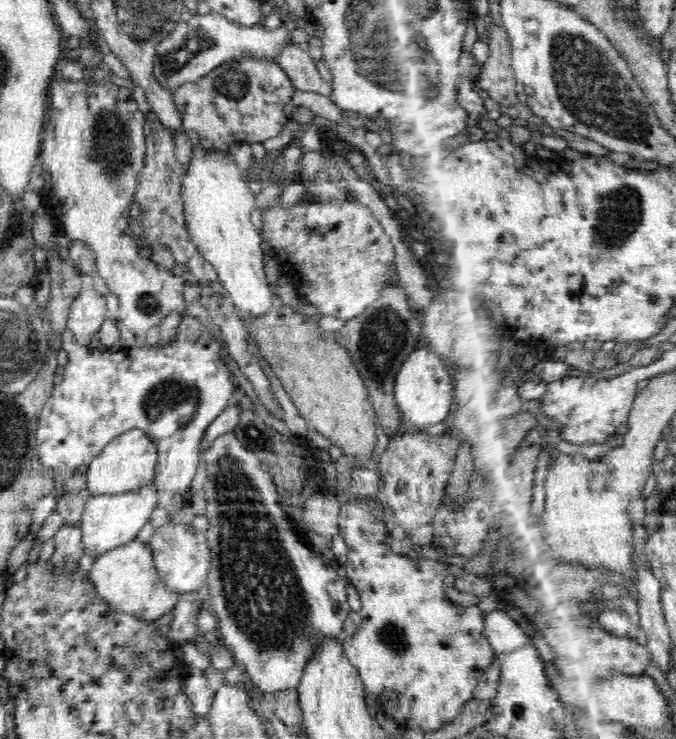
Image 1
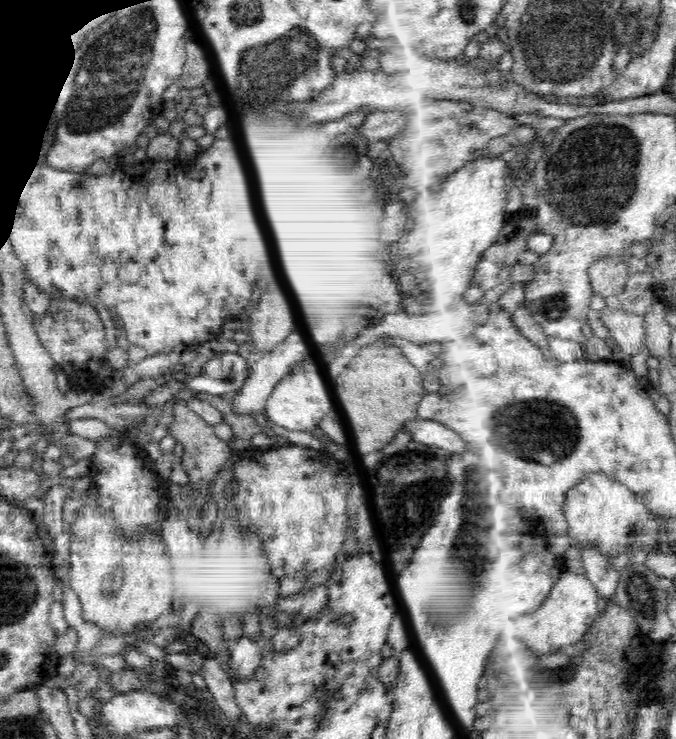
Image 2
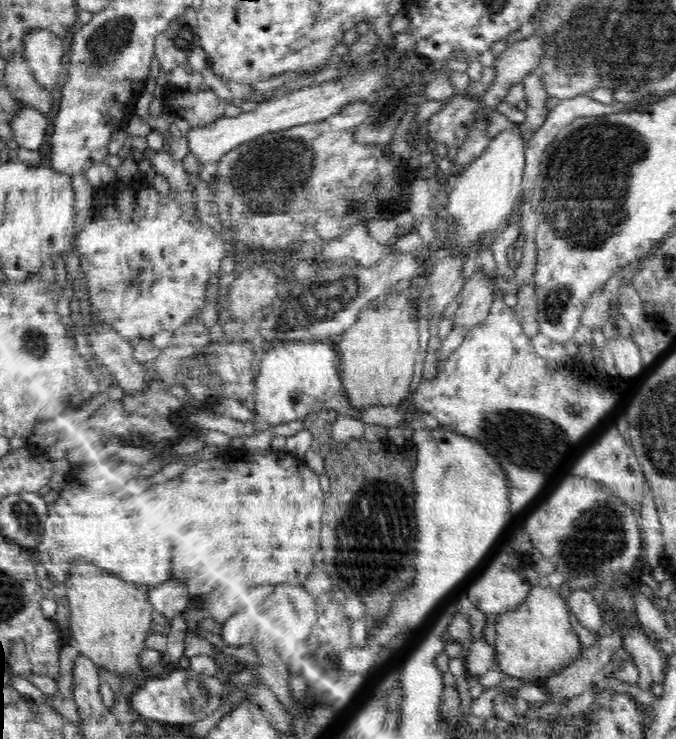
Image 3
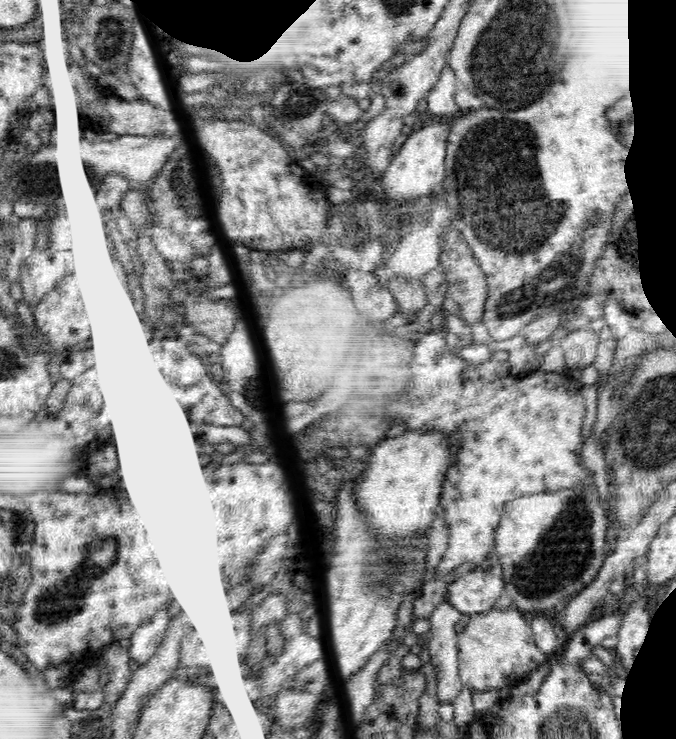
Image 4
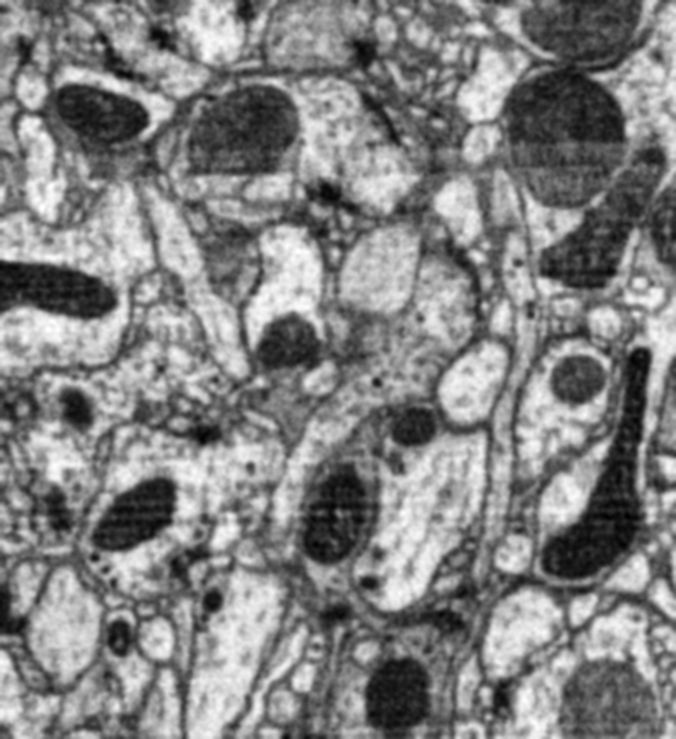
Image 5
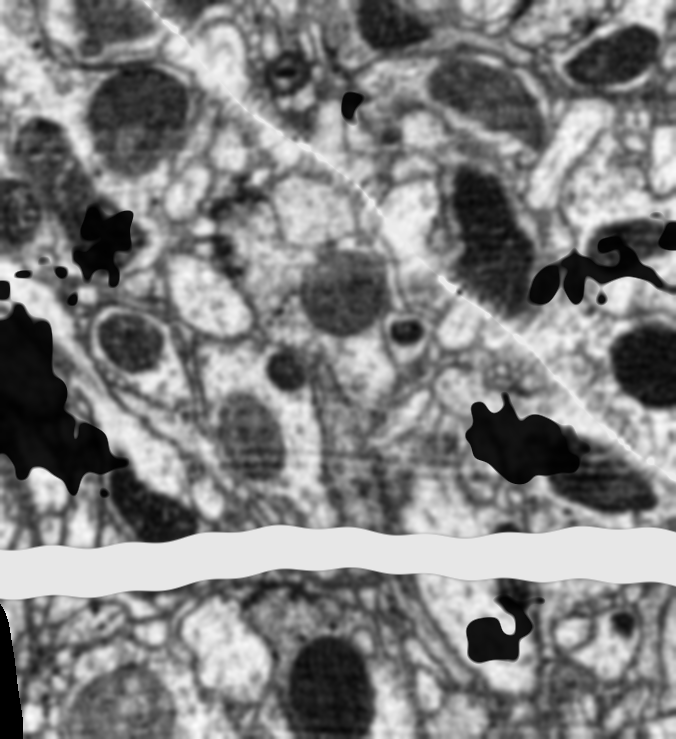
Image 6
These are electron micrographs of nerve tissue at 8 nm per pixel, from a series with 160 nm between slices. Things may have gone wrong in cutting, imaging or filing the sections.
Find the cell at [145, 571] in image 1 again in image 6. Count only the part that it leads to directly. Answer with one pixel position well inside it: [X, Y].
[234, 663]

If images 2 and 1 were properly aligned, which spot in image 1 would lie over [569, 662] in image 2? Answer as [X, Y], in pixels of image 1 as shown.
[122, 648]

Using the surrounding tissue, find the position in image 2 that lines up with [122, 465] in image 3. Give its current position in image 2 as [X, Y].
[160, 453]

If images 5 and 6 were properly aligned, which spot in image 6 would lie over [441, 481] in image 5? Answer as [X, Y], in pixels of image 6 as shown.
[262, 430]

